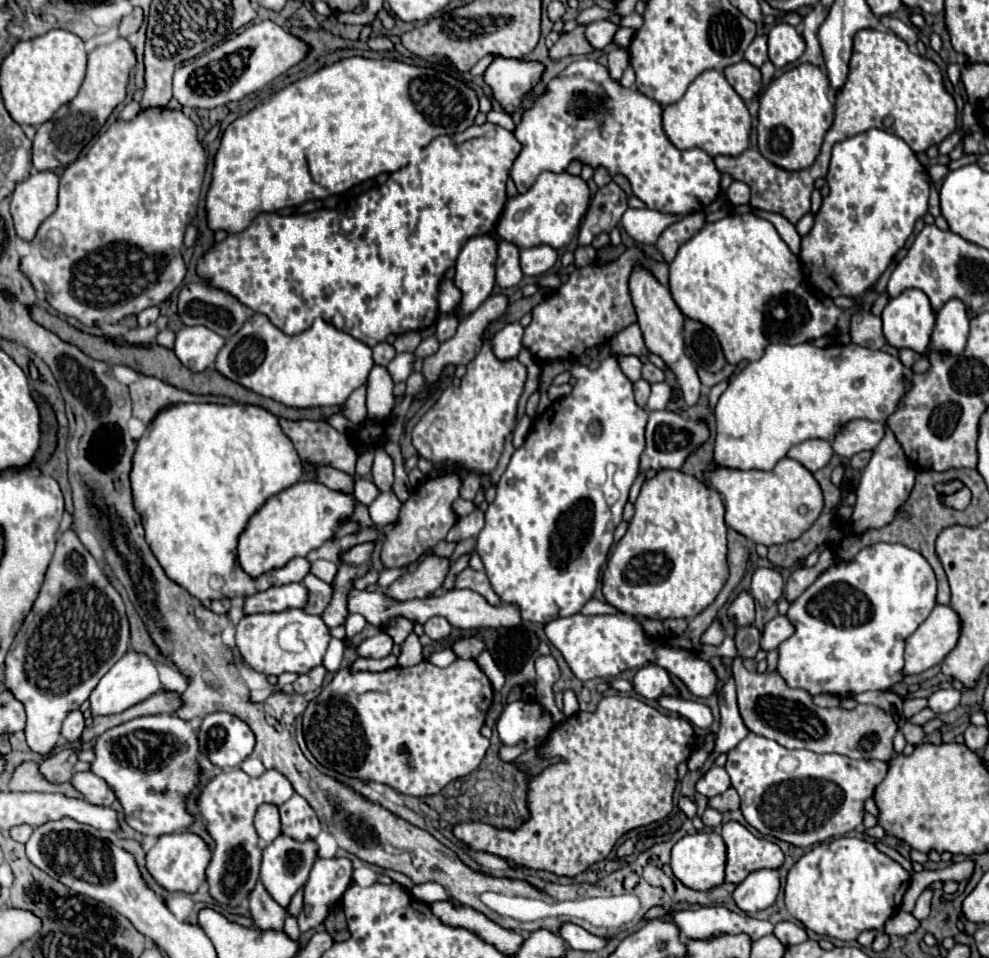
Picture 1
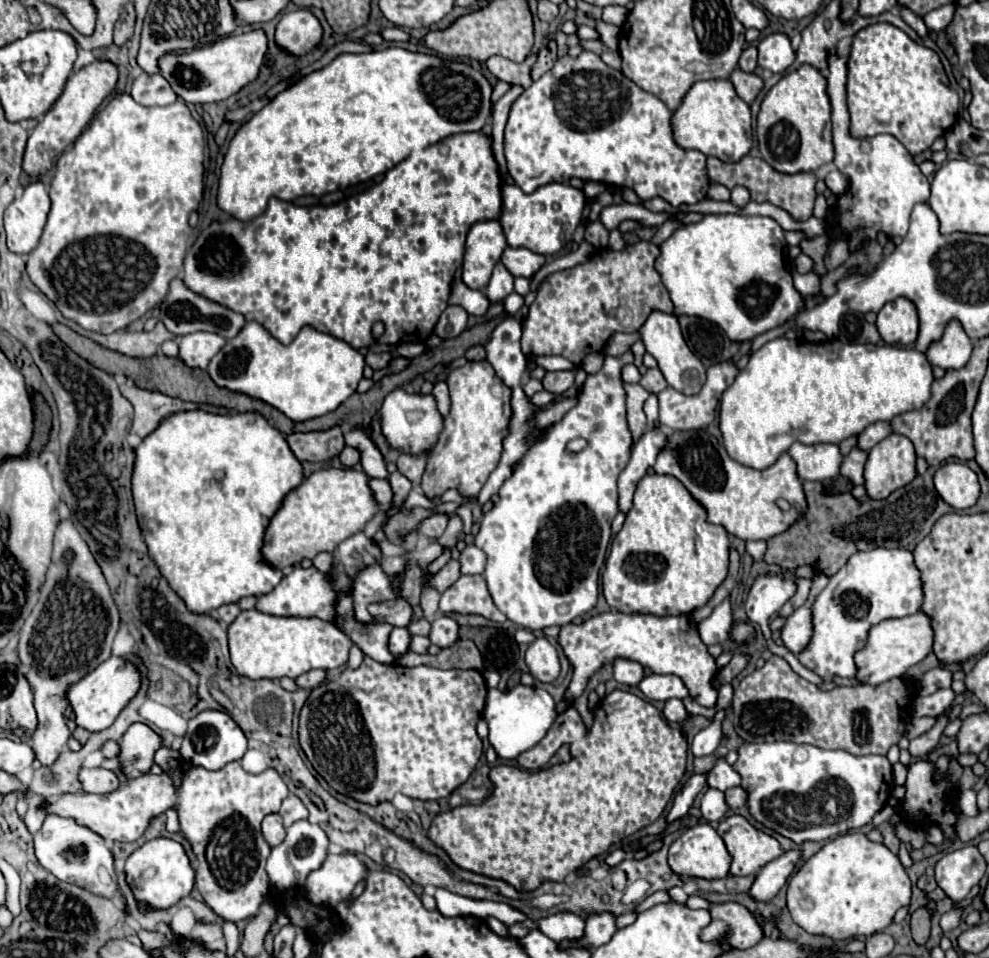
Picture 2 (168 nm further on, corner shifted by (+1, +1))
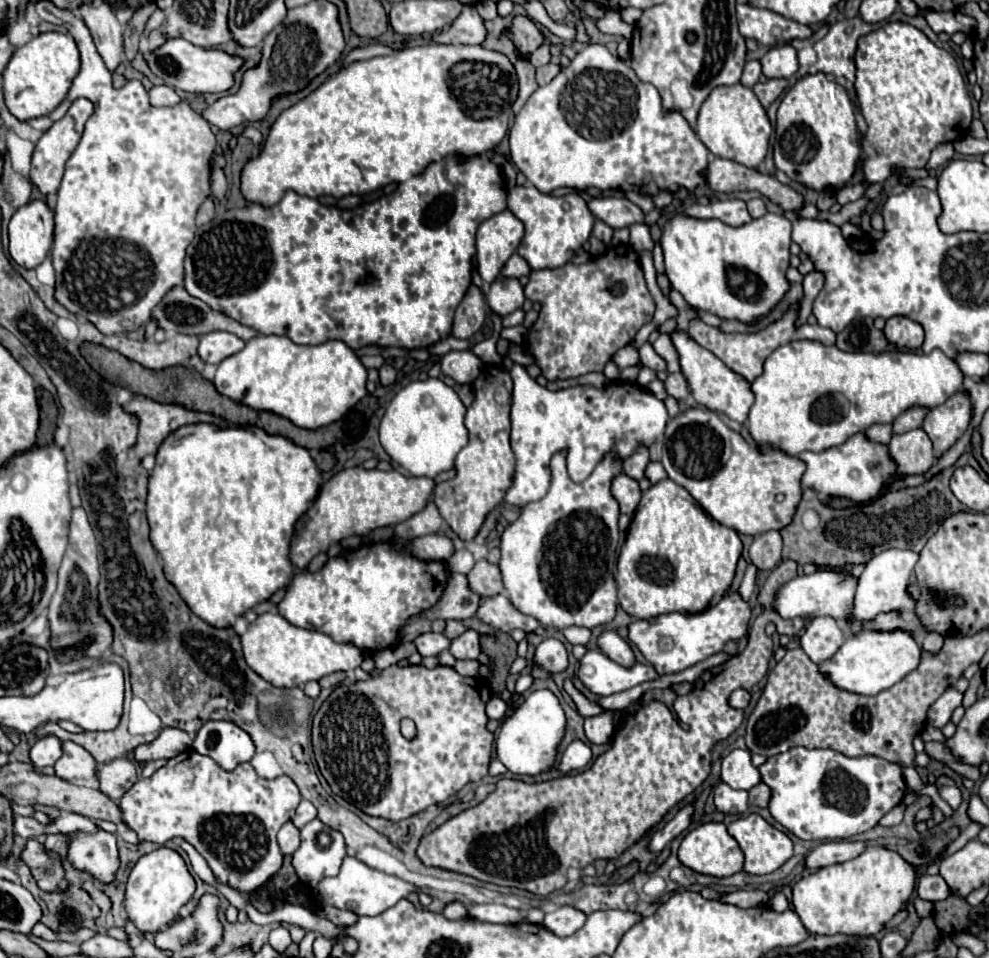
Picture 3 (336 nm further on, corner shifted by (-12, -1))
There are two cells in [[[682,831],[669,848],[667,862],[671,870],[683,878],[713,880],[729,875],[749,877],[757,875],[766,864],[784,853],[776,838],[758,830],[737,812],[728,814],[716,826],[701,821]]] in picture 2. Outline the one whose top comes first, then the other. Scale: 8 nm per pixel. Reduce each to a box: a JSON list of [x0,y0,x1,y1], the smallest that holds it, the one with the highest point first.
[[716,812,784,877],[667,821,731,880]]

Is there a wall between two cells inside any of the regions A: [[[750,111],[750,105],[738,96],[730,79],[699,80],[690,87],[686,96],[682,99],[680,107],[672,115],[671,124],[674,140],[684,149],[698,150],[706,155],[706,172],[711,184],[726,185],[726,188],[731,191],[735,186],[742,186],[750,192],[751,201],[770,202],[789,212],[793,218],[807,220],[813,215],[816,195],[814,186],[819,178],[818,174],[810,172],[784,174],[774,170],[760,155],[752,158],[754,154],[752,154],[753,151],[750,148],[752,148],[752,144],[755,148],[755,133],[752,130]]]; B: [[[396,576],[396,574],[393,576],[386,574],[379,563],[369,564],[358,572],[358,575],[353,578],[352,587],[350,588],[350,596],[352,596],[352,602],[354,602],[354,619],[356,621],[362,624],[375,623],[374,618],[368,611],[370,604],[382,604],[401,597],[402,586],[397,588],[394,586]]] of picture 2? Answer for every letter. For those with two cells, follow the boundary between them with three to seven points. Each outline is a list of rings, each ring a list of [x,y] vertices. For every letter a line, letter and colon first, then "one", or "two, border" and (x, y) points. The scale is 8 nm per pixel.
A: two, border (751, 154), (746, 154), (739, 160), (732, 162), (723, 161), (718, 157), (707, 157)
B: one

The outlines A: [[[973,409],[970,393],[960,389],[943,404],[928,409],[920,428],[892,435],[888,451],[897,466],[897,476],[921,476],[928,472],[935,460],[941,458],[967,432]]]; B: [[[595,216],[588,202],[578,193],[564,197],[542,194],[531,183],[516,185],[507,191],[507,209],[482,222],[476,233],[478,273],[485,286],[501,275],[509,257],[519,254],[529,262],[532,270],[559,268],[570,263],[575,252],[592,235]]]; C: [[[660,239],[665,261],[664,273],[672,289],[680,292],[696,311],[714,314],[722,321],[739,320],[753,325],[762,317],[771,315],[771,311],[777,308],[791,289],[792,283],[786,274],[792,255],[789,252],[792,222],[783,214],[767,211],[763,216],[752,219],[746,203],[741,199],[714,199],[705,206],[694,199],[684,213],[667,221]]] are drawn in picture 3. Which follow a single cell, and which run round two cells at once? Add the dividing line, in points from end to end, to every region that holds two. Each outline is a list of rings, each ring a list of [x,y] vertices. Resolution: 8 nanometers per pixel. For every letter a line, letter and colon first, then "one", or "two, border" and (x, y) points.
A: two, border (921, 427), (930, 439), (931, 451), (935, 459)
B: two, border (507, 209), (523, 226), (523, 235), (515, 250), (516, 252)
C: two, border (683, 213), (697, 219), (719, 219), (730, 225), (740, 225), (752, 219)

